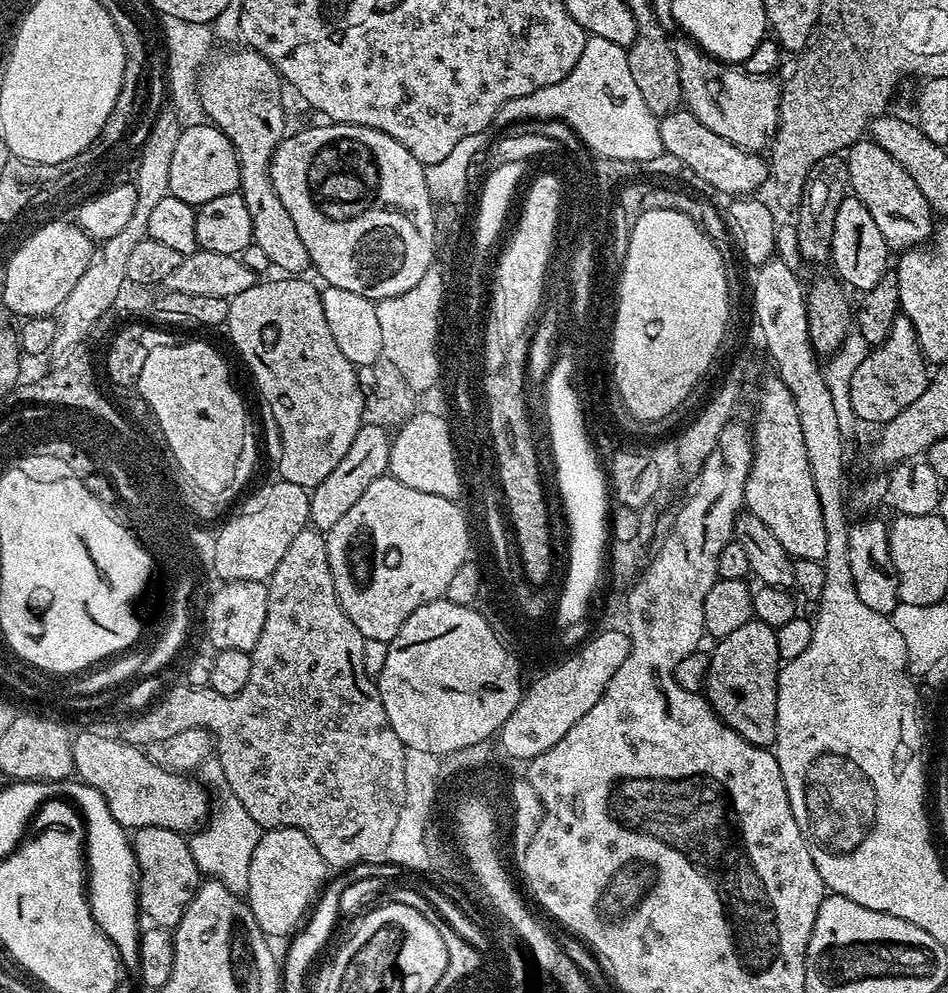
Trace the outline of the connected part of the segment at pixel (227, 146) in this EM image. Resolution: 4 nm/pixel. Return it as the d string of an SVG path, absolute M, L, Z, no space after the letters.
M203 123L192 124L189 128L187 125L181 131L178 146L174 146L174 158L170 162L169 193L193 206L235 192L240 186L240 163L236 157L236 148L215 124Z

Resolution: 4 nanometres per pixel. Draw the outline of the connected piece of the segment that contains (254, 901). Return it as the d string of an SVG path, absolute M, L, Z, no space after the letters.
M269 828L261 831L258 846L254 846L254 858L250 858L246 899L265 936L291 937L316 904L329 876L330 865L302 830Z

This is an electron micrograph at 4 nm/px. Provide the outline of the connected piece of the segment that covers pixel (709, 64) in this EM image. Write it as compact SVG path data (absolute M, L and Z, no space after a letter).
M688 38L679 39L673 39L671 46L678 62L683 107L702 122L706 130L714 130L718 138L726 138L726 142L734 142L734 146L747 152L763 153L780 120L780 92L760 92L760 88L752 84L752 77L744 80L744 73L736 76L736 66L708 55Z

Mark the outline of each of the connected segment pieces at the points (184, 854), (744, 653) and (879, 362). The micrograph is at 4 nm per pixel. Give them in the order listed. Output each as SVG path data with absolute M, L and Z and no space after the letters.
M162 826L137 828L131 833L130 839L132 852L136 855L139 911L143 915L145 912L155 927L175 929L202 883L202 873L194 862L188 840L181 833L166 830Z
M753 618L746 626L738 626L734 634L719 637L715 644L716 649L711 649L708 658L708 703L716 711L716 717L730 730L742 734L746 742L771 749L776 743L778 678L782 667L776 630Z
M903 314L897 315L896 321L890 326L890 334L886 334L883 342L869 351L862 366L854 370L854 378L850 378L850 406L857 421L864 422L871 416L889 420L902 414L910 402L915 402L921 396L929 379L930 368L920 353L914 326Z

